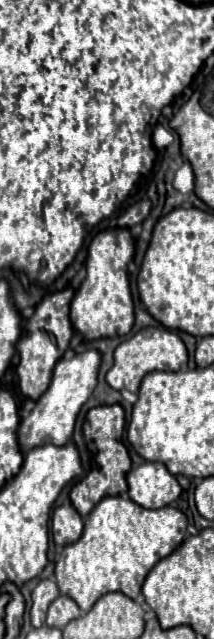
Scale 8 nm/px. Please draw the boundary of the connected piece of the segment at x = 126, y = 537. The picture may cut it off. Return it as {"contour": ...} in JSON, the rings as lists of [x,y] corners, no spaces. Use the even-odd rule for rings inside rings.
{"contour":[[[127,496],[103,498],[93,508],[93,512],[85,518],[83,536],[77,542],[65,546],[63,552],[59,554],[59,560],[55,566],[57,586],[59,586],[61,594],[71,596],[83,612],[91,610],[91,606],[107,592],[123,592],[125,596],[135,600],[141,594],[141,586],[143,586],[149,570],[161,558],[169,556],[173,550],[177,550],[181,546],[181,542],[185,540],[185,536],[187,536],[187,516],[179,508],[165,506],[159,510],[149,510],[149,508],[135,504]]]}

